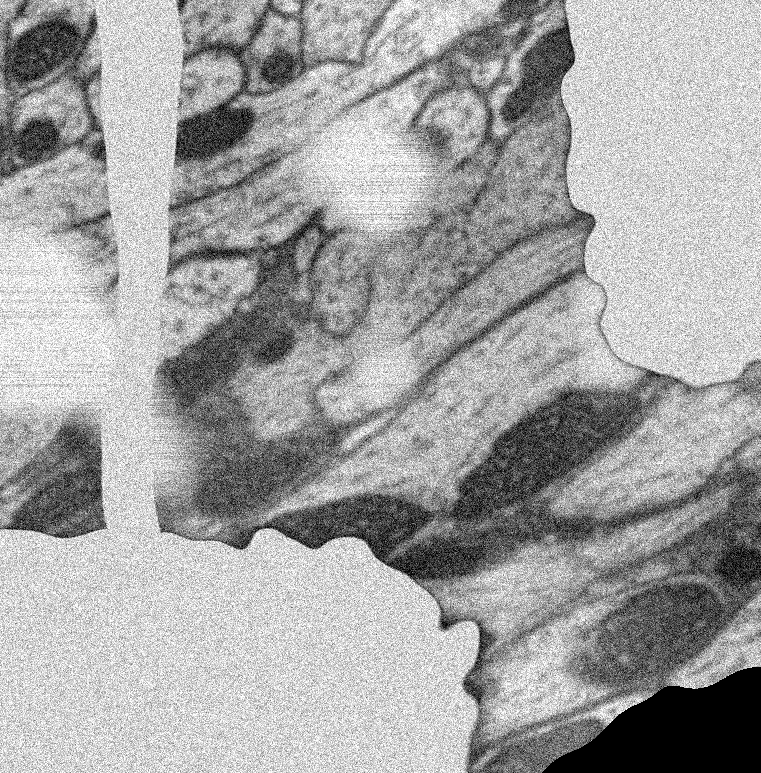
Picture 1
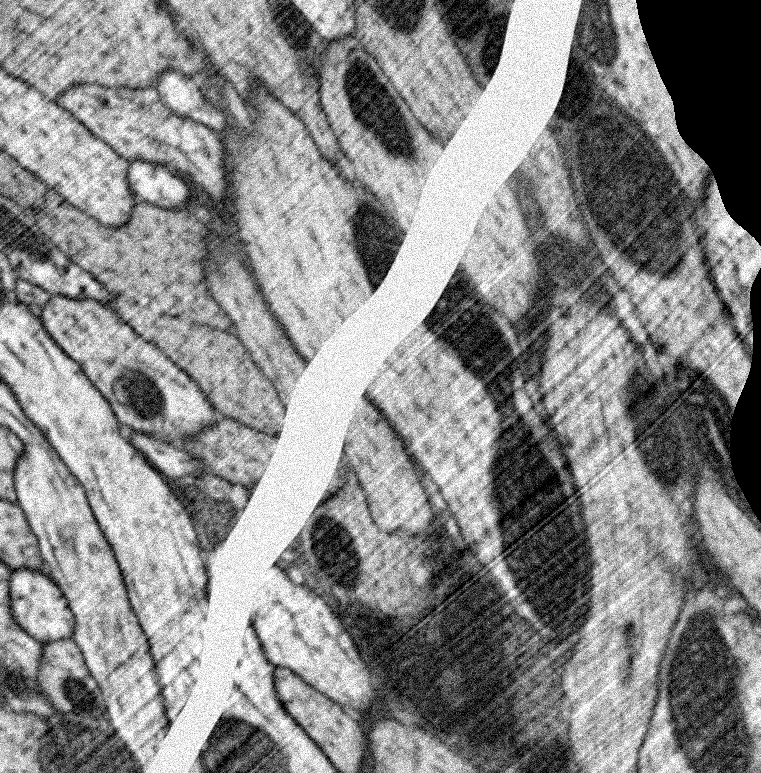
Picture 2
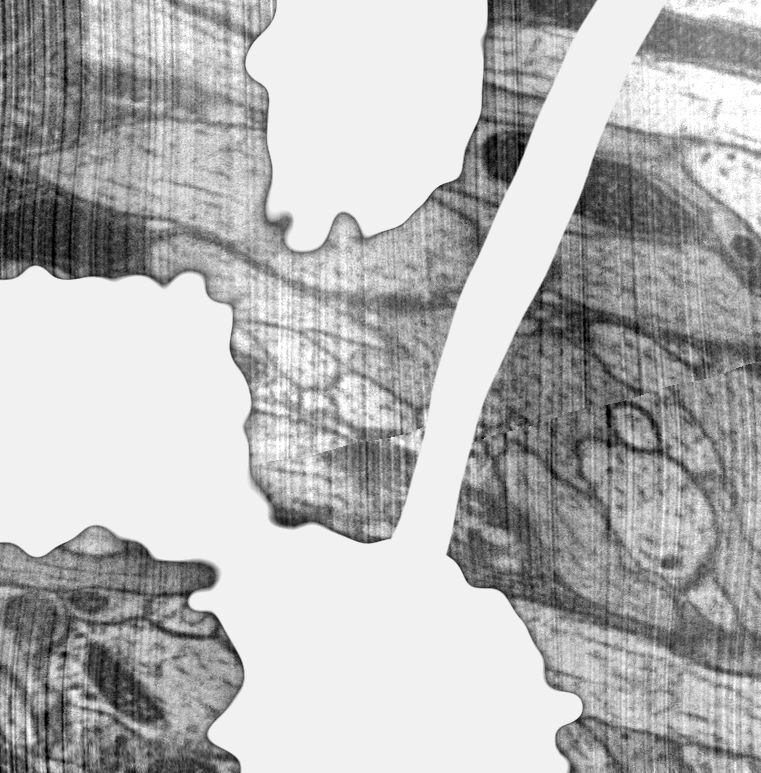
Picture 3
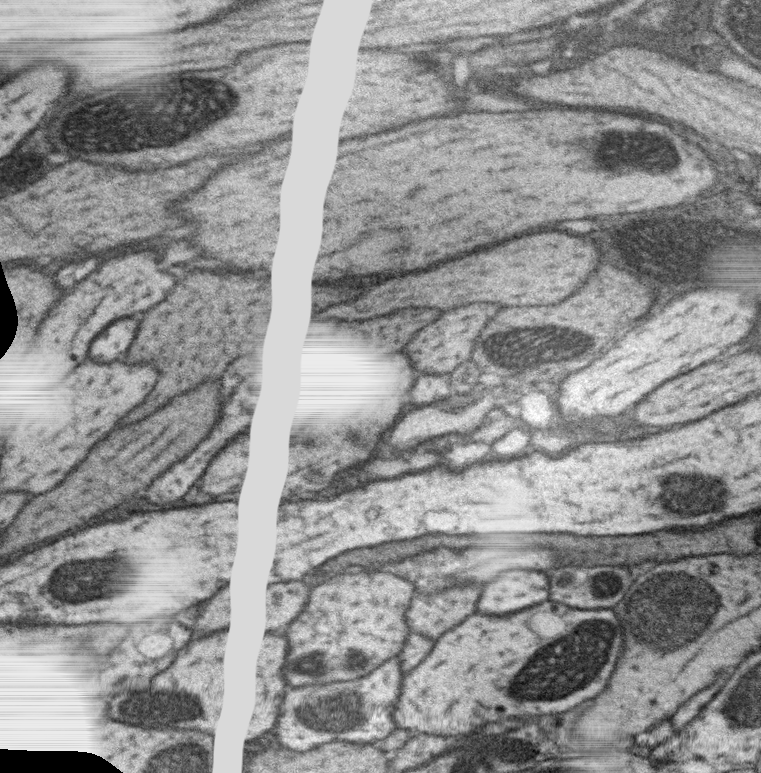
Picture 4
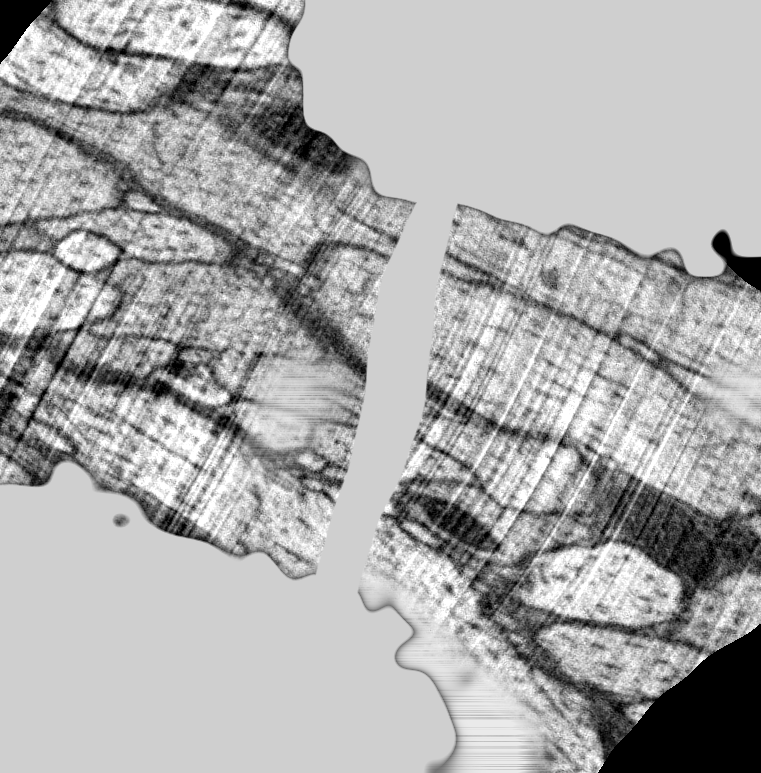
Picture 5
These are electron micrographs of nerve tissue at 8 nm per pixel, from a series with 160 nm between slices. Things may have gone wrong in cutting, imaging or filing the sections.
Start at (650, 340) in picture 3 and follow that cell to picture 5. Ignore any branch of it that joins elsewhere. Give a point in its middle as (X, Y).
(152, 238)

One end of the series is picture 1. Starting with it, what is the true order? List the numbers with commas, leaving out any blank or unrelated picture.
1, 2, 4, 3, 5

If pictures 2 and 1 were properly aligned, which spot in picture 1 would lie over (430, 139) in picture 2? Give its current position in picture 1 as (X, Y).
(671, 492)

